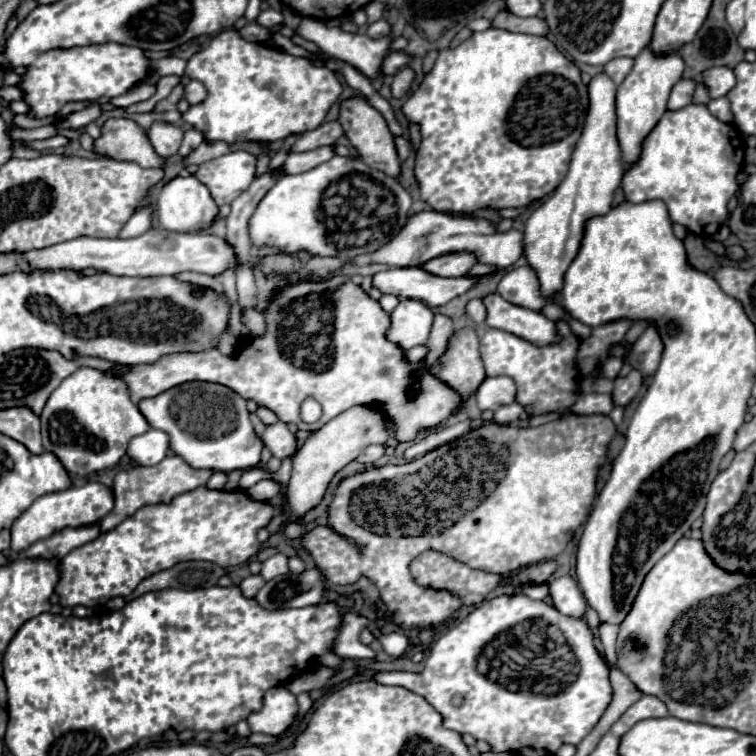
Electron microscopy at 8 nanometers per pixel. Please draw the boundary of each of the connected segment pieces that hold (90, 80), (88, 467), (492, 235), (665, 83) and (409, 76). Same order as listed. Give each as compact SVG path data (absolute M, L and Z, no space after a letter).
M109 41L101 45L51 49L41 53L37 61L27 67L27 73L21 75L19 89L23 91L23 101L29 105L27 117L41 119L55 115L69 101L99 101L101 97L113 99L125 95L137 83L147 79L149 73L151 65L143 49Z
M83 367L67 377L51 393L41 413L45 451L55 453L73 475L87 475L117 465L127 451L127 441L147 429L149 423L131 403L125 381L89 367Z
M421 211L409 217L401 233L393 237L383 249L369 255L369 259L371 263L385 263L391 267L419 267L443 253L475 249L475 253L479 253L481 263L491 263L491 265L497 265L499 269L509 269L523 255L521 241L523 241L523 235L517 229L499 233L497 227L489 223L487 219L449 215L449 213L439 213L439 211Z
M649 47L639 53L635 59L635 65L631 73L625 77L625 81L617 87L617 141L621 147L623 157L623 169L631 169L641 155L641 145L645 137L651 133L651 129L659 123L659 117L667 111L667 99L671 93L671 87L681 79L683 75L683 59L679 53L671 53L665 57L657 57Z
M403 67L403 69L393 77L393 83L391 83L393 97L397 97L397 99L403 97L403 95L409 91L409 87L411 87L413 77L415 77L413 69L411 69L411 67Z

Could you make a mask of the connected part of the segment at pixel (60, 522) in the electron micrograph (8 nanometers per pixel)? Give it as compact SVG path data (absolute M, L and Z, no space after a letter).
M87 483L83 487L69 487L65 491L47 493L39 497L11 527L11 551L23 553L33 545L35 541L47 539L53 533L65 529L65 527L81 527L101 521L111 511L111 489L107 489L101 483Z

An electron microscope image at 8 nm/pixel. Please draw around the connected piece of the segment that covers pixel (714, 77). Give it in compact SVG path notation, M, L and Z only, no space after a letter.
M711 67L703 71L703 85L709 89L709 97L717 99L735 87L735 75L731 67Z

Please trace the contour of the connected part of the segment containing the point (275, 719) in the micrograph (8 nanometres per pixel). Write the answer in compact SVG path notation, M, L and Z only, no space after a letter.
M283 685L269 689L263 699L263 709L259 713L251 713L247 723L253 733L281 735L287 731L297 715L297 699Z

